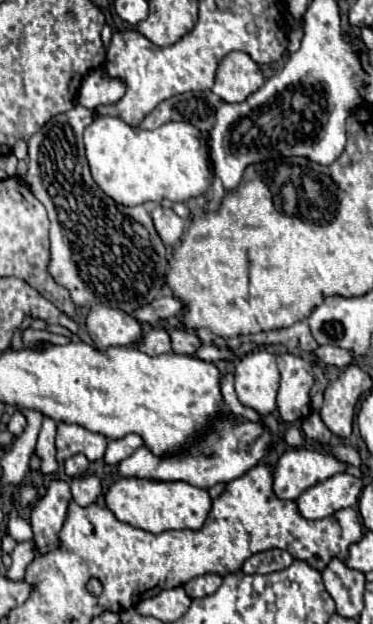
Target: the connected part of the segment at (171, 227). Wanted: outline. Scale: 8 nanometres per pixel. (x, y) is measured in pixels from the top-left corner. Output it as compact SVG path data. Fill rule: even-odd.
M157 206L151 212L151 218L153 218L157 234L161 236L161 240L163 240L165 246L173 246L181 238L183 230L185 230L185 220L179 218L171 208Z

